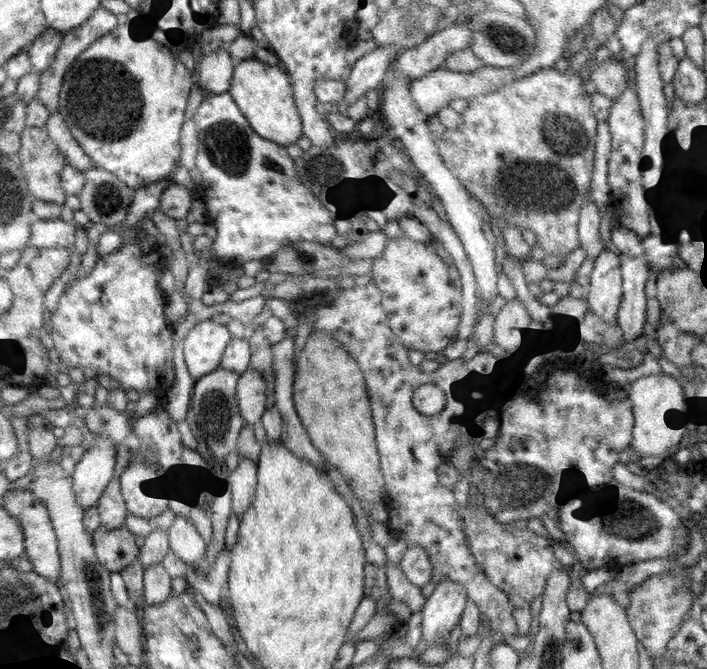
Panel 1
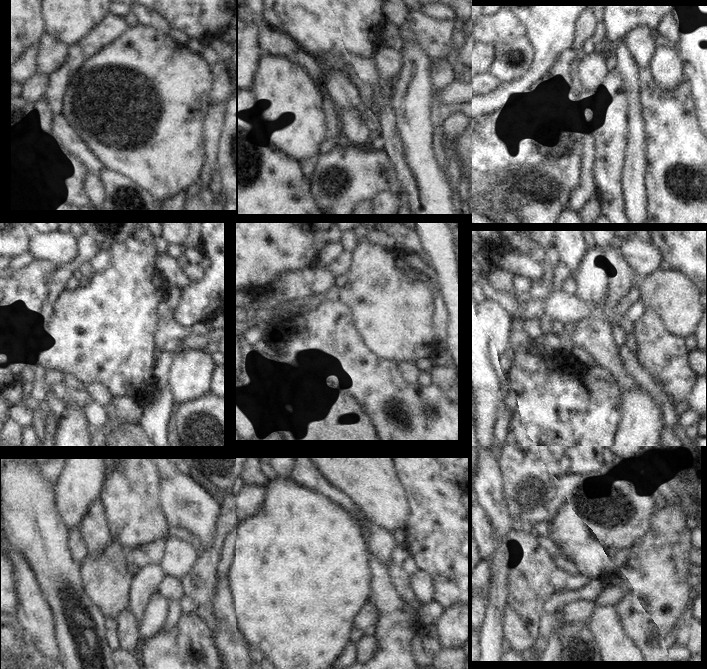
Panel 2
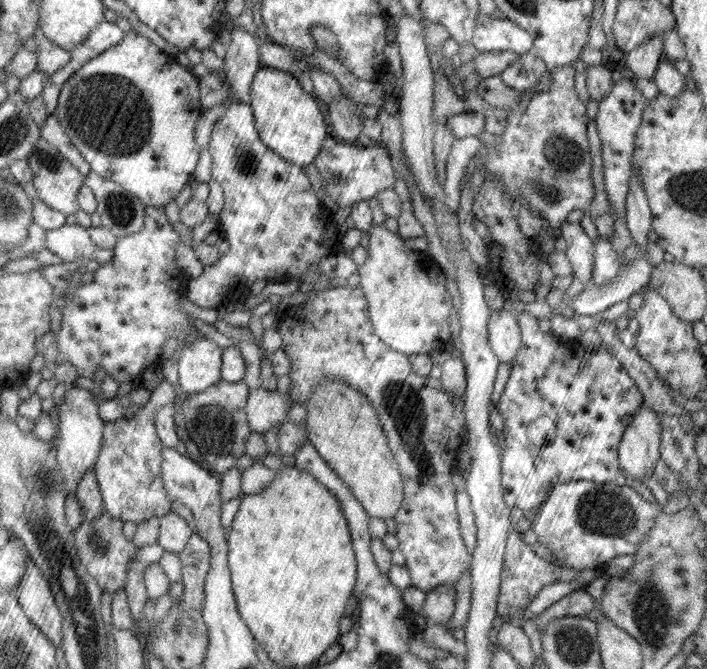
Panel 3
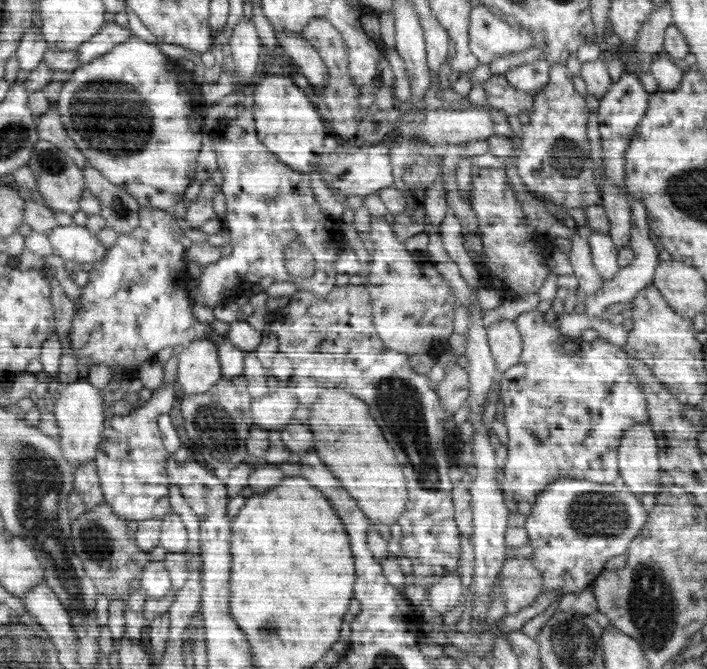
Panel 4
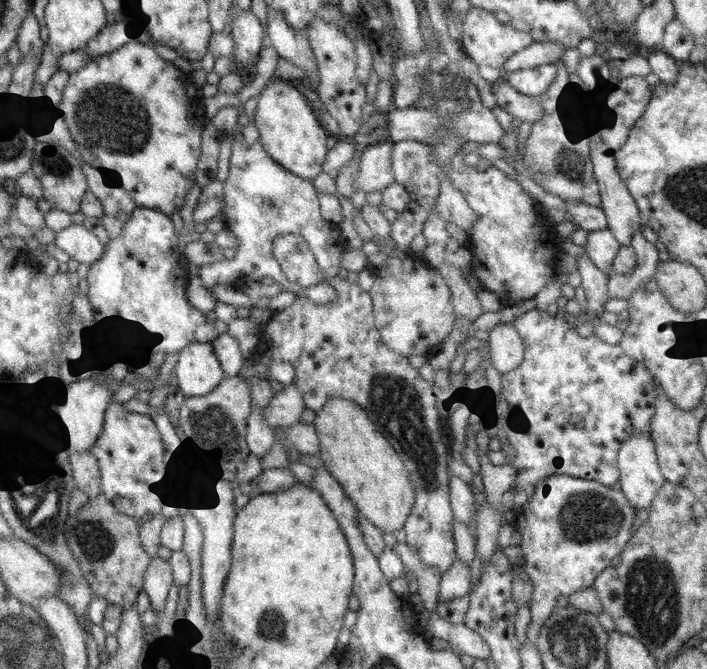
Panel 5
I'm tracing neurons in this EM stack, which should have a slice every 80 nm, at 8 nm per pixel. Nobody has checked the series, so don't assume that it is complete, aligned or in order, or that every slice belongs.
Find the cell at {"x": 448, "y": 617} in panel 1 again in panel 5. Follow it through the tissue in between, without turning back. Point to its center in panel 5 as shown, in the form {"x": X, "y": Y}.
{"x": 456, "y": 582}

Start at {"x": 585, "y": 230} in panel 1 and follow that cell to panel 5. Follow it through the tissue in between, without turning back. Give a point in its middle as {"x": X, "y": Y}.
{"x": 594, "y": 284}

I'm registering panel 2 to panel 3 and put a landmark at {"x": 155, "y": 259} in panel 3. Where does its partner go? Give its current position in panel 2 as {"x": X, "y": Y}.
{"x": 144, "y": 270}

